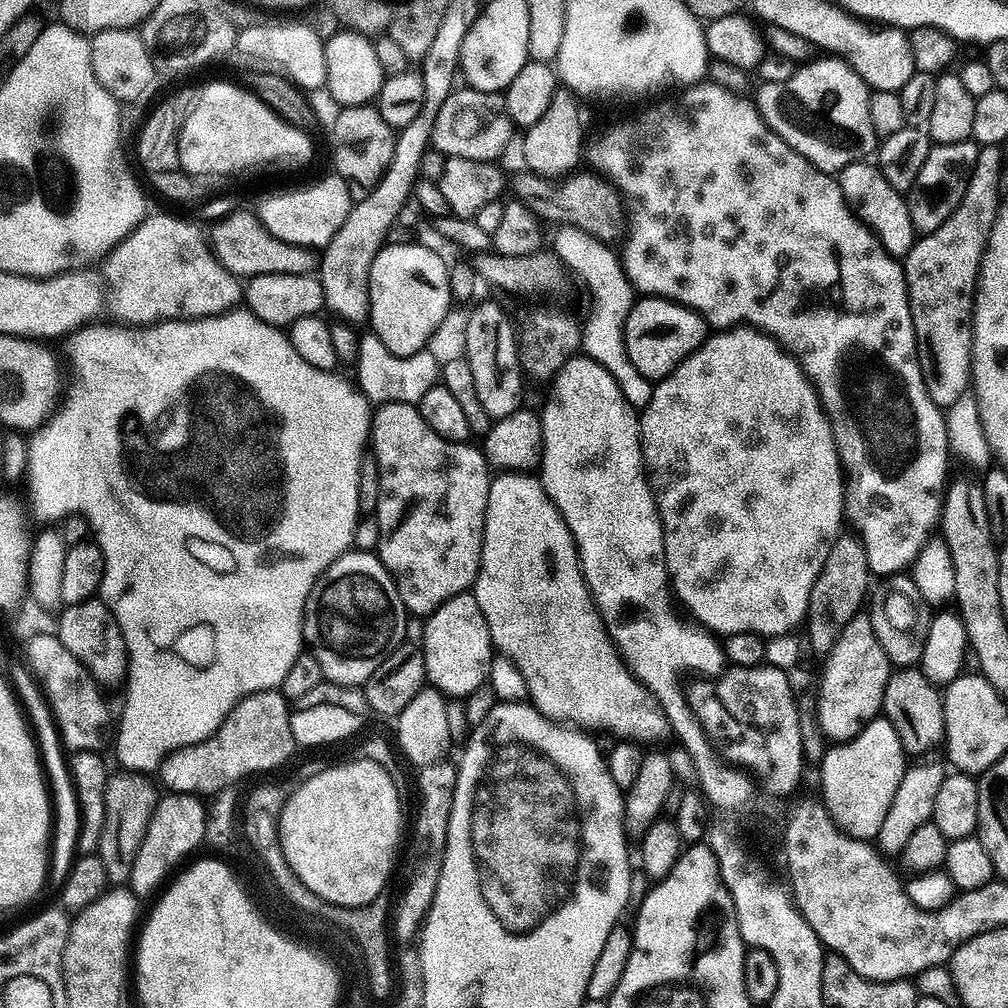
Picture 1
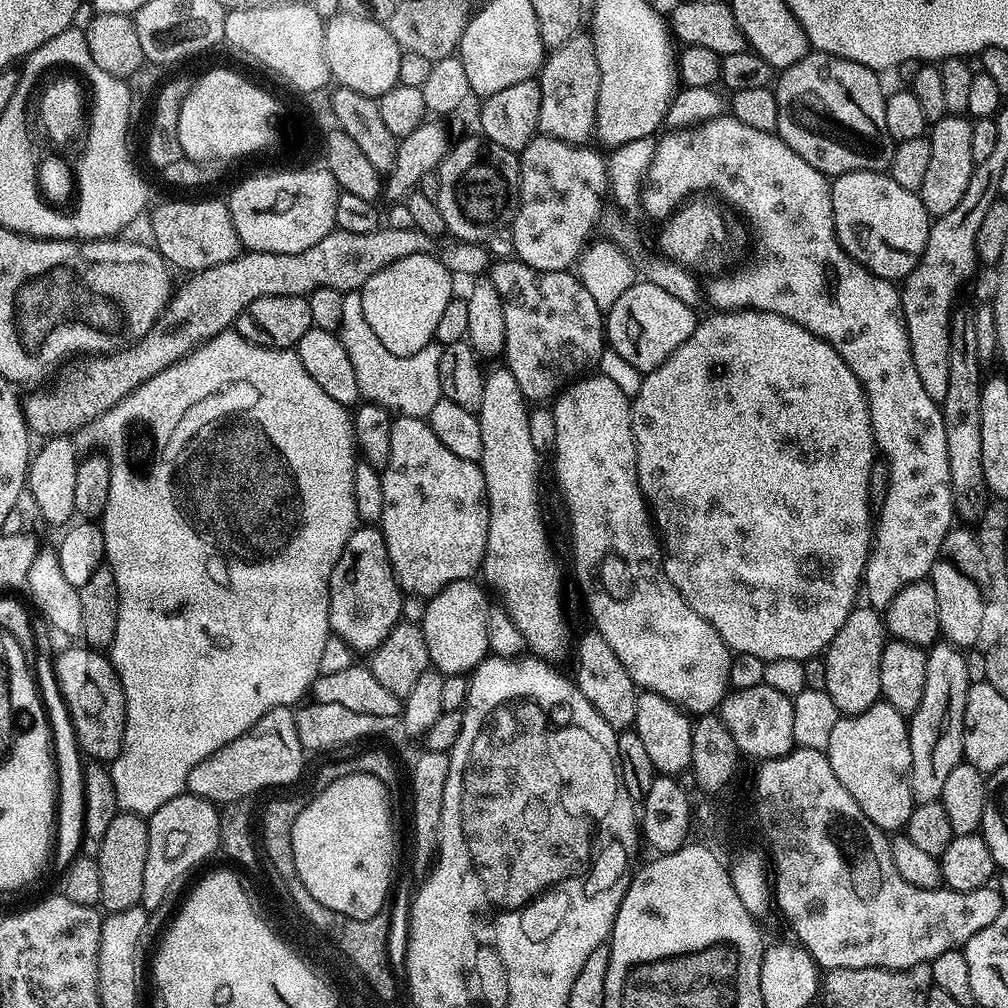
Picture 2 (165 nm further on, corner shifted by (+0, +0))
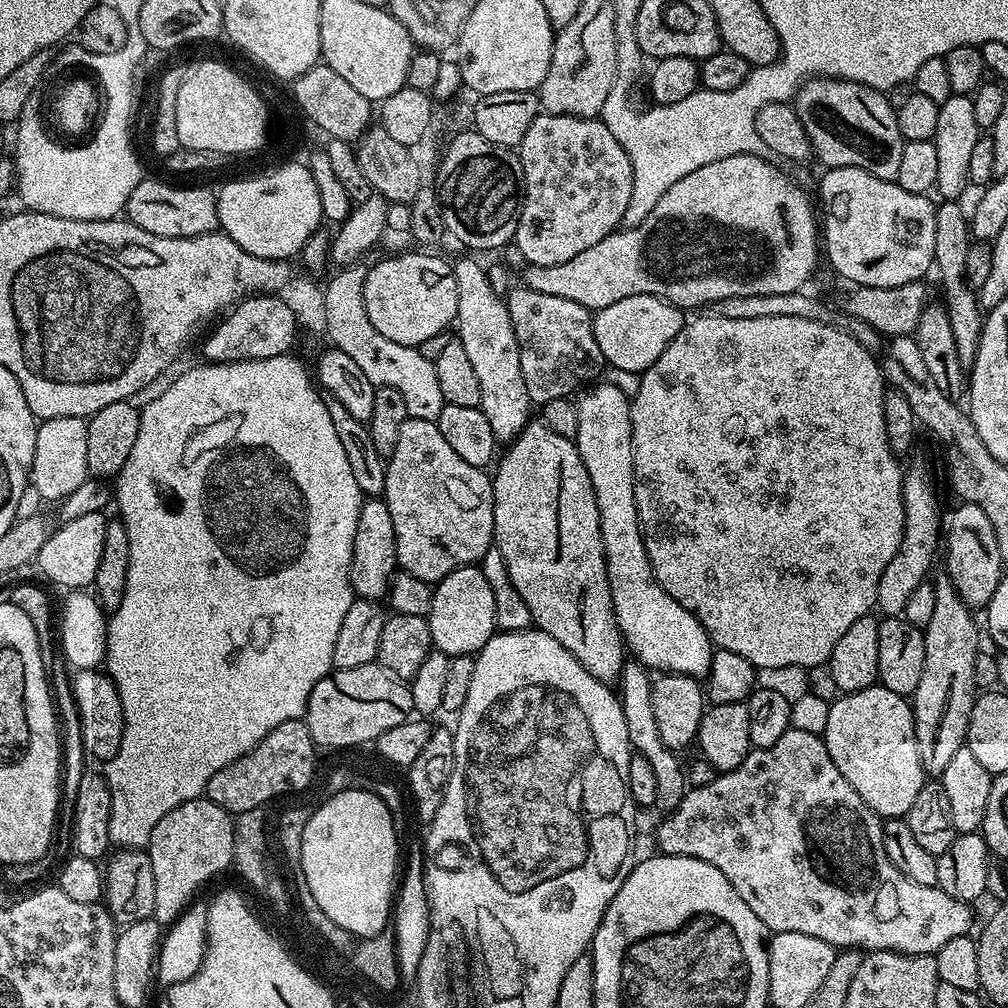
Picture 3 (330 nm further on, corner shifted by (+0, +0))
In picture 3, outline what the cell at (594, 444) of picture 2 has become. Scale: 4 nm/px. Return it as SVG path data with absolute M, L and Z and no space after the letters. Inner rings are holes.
M607 382L593 383L591 386L585 387L579 396L580 400L575 401L578 410L578 430L574 439L578 454L586 466L586 474L590 474L594 498L598 504L612 609L616 615L620 633L624 636L627 651L645 668L649 670L657 668L655 671L660 674L681 672L683 676L707 677L711 670L713 642L706 634L704 627L698 622L698 618L694 618L694 614L690 614L690 610L686 610L686 606L678 606L678 602L674 602L674 598L670 598L670 594L666 594L666 590L662 590L655 574L652 573L650 558L646 554L646 546L640 533L638 510L634 502L632 423L628 413L630 398L626 394L622 394L622 390L618 390L618 386Z

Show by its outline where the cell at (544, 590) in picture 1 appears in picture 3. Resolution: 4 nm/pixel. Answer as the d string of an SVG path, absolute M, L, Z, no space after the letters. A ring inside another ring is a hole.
M460 258L452 264L458 286L454 329L474 366L474 374L478 374L478 386L482 390L480 408L486 414L486 422L490 422L490 430L494 430L494 438L498 442L511 442L530 422L530 401L518 358L518 338L514 338L505 297L490 286L485 269L483 263L480 265L472 258Z

